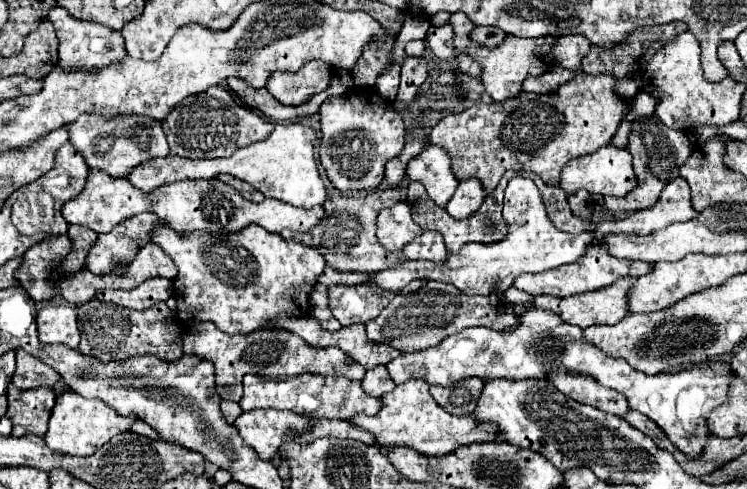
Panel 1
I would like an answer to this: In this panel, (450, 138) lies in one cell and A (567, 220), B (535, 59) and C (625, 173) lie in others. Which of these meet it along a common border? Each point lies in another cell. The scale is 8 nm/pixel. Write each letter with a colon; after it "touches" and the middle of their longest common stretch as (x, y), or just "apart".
A: touches (541, 178)
B: touches (507, 99)
C: touches (577, 157)

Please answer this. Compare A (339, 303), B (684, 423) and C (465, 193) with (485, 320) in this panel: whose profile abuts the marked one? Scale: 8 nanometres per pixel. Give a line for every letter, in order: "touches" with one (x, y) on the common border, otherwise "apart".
A: touches (382, 309)
B: touches (462, 330)
C: apart

